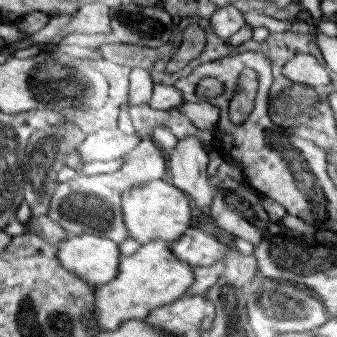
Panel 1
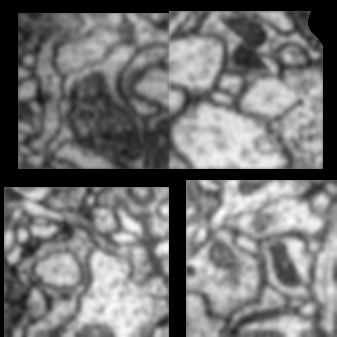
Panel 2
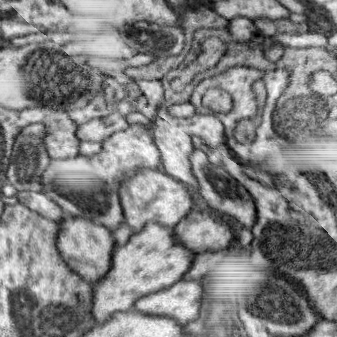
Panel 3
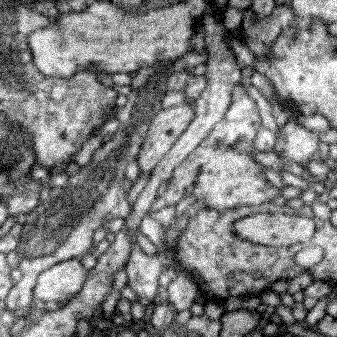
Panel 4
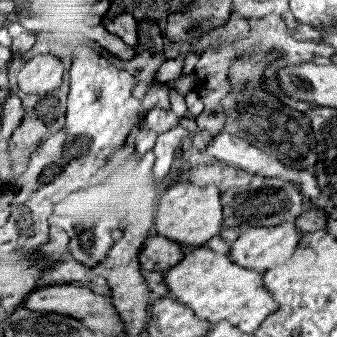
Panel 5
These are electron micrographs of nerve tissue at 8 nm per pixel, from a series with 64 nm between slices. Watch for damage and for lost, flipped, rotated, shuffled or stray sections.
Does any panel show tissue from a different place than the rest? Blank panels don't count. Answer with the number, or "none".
4

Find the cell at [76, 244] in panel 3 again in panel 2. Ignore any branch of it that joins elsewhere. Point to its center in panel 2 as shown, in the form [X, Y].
[272, 97]

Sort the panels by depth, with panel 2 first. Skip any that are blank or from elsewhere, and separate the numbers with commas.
2, 5, 1, 3

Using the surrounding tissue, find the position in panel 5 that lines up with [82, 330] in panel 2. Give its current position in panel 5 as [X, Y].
[68, 140]

